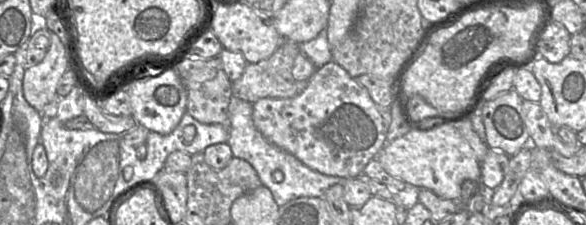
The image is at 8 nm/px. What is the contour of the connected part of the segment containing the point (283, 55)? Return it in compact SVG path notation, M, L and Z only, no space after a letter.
M282 40L282 44L269 58L246 65L241 77L232 82L232 96L252 104L262 98L291 98L307 87L317 68L301 51L299 44Z

